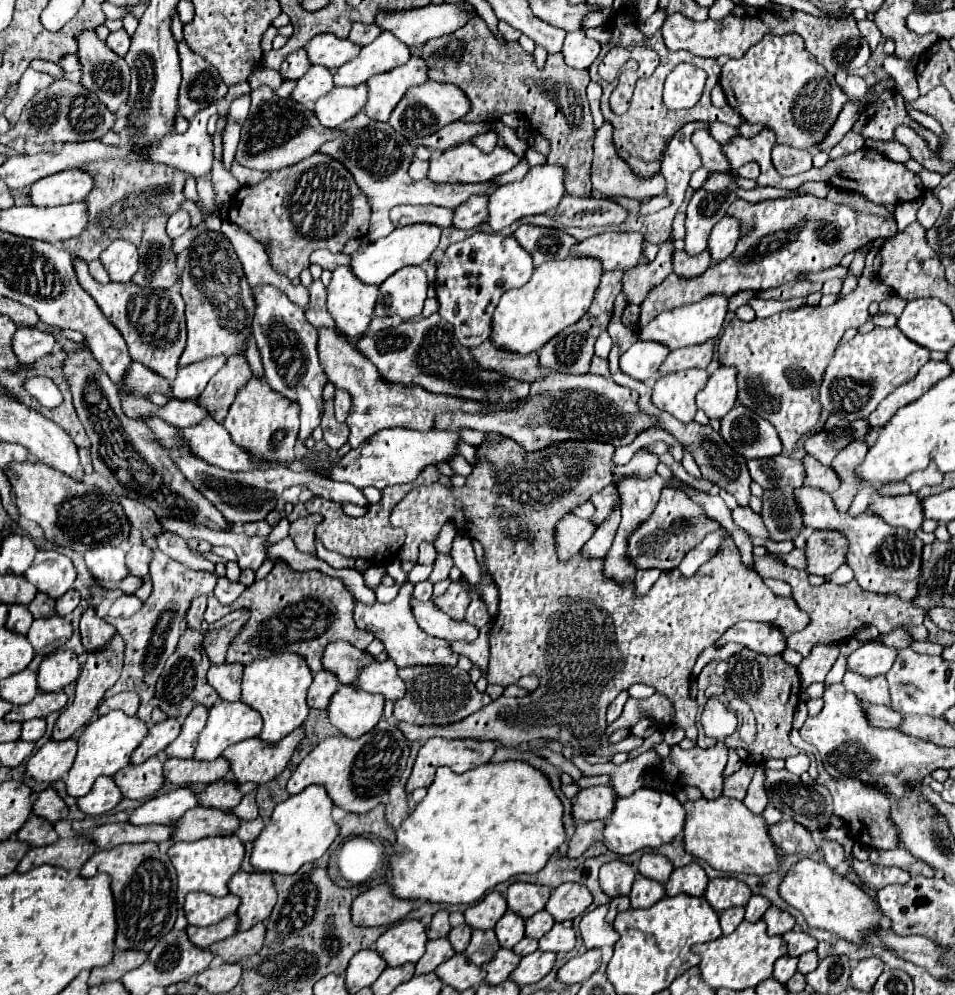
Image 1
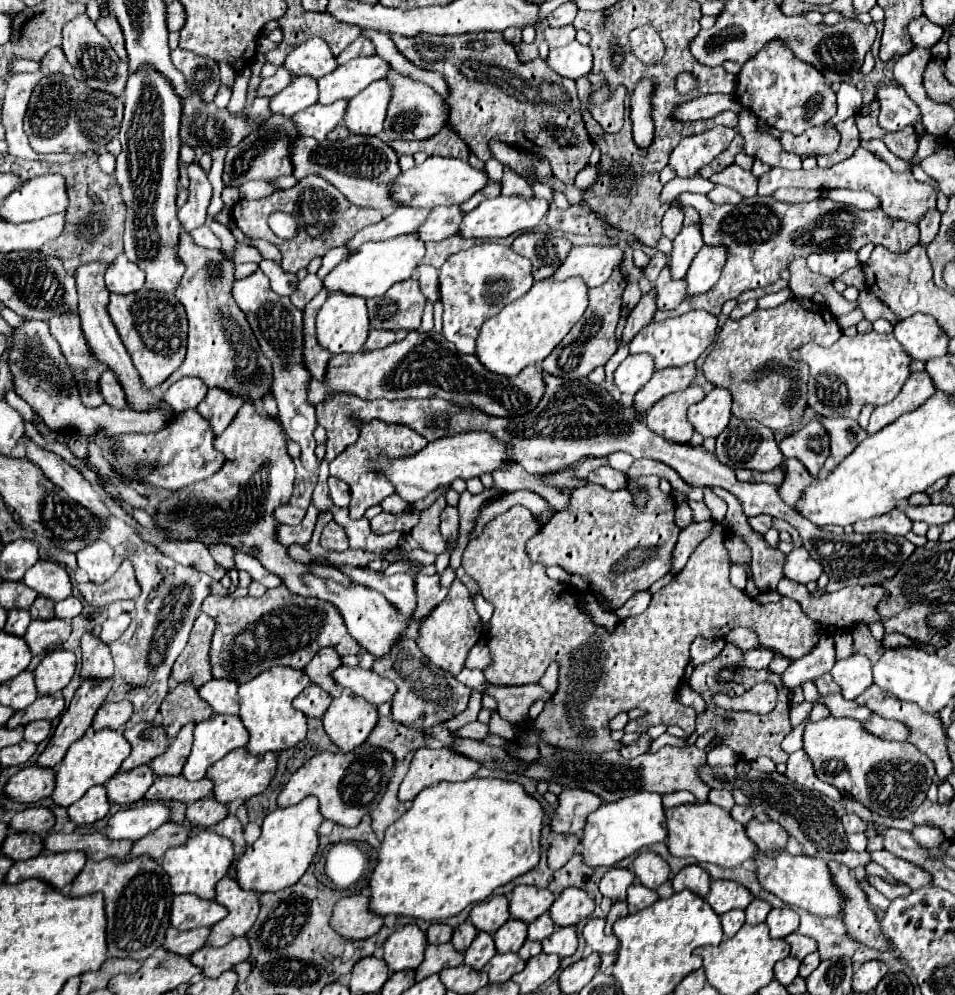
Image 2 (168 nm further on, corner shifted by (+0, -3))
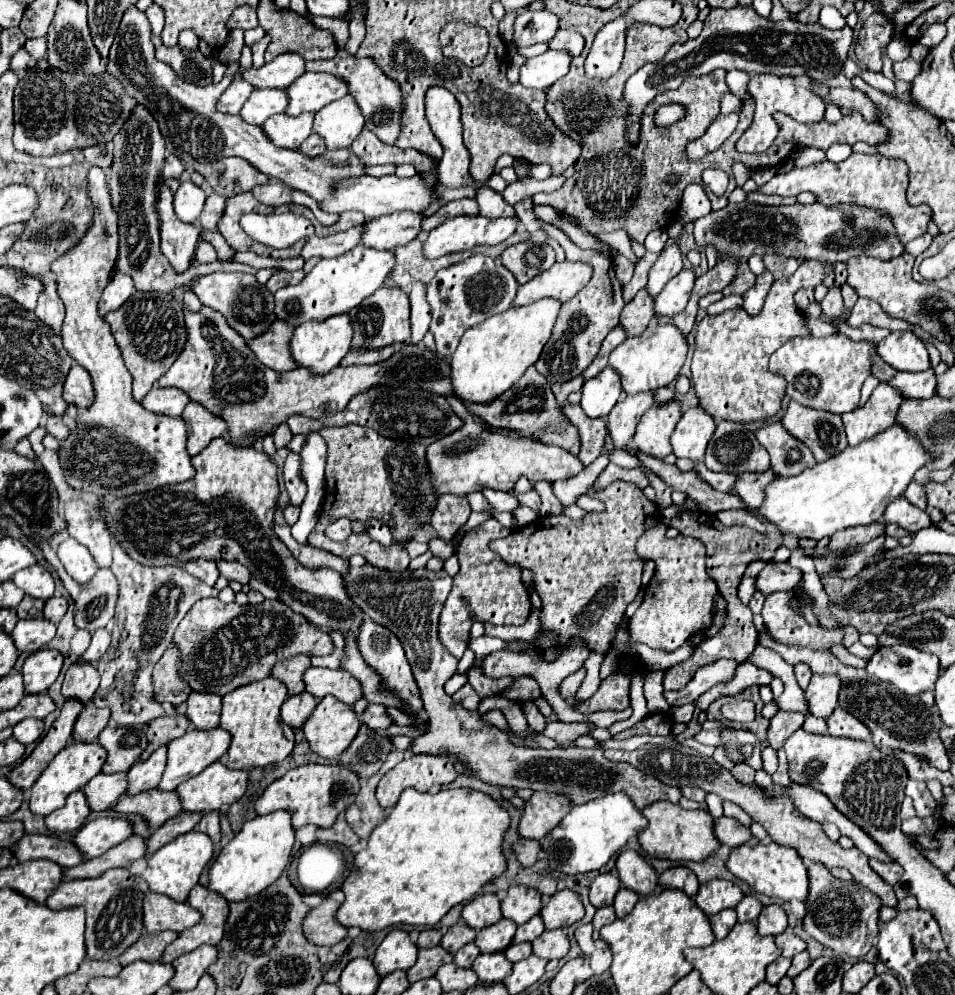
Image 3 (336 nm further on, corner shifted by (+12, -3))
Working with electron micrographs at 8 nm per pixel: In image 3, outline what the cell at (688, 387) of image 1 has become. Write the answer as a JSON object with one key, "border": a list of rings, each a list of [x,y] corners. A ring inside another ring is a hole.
{"border":[[[674,398],[670,402],[648,408],[638,422],[638,428],[634,434],[634,446],[656,458],[668,456],[672,452],[670,436],[682,414],[680,406],[682,406],[680,400]]]}

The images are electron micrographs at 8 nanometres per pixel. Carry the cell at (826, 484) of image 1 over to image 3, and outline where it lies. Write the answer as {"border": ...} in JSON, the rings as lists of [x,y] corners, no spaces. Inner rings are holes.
{"border":[[[772,468],[768,472],[744,472],[738,476],[738,482],[732,492],[736,492],[748,508],[760,508],[764,504],[764,488],[778,478]]]}

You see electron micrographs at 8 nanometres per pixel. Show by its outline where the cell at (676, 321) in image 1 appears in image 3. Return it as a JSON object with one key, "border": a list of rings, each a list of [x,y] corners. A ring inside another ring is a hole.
{"border":[[[650,322],[648,328],[634,338],[626,338],[624,344],[616,346],[610,354],[610,366],[622,376],[624,392],[636,394],[660,386],[668,386],[680,372],[688,354],[688,338],[674,328],[674,324]]]}

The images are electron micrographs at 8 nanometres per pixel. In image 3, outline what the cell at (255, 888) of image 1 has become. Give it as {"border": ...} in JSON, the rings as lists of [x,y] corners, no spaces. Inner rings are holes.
{"border":[[[202,884],[190,890],[188,904],[202,912],[200,924],[180,932],[180,936],[164,950],[162,962],[174,962],[178,956],[196,950],[202,944],[218,944],[224,936],[224,924],[228,920],[230,904],[218,892],[208,890]]]}

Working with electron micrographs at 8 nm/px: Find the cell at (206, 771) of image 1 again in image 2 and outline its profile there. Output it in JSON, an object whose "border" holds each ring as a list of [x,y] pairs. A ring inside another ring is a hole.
{"border":[[[162,776],[156,778],[154,784],[148,788],[144,800],[156,800],[156,802],[176,800],[188,804],[210,796],[212,796],[212,784],[208,784],[208,780],[204,778],[198,782],[188,782],[182,776]]]}

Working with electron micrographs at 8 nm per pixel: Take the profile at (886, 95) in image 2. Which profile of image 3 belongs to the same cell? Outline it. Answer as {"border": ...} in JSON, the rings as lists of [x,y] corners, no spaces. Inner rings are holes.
{"border":[[[830,88],[830,94],[824,98],[824,102],[836,104],[840,108],[854,108],[870,124],[876,122],[876,104],[872,104],[872,100],[868,100],[868,96],[864,96],[864,92],[860,92],[858,88]]]}

